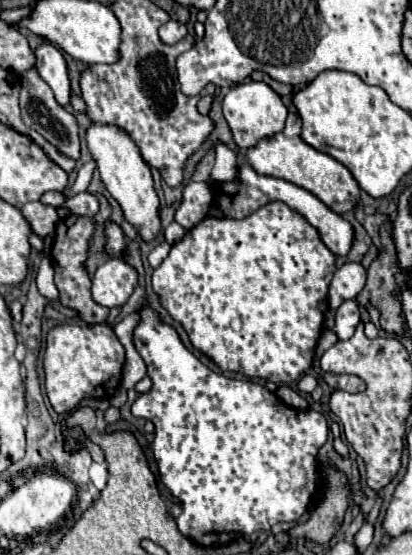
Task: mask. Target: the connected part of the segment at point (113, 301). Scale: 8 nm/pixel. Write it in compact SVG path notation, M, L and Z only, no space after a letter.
M109 259L95 271L91 295L103 307L121 307L131 297L135 285L135 267L131 267L125 259Z

